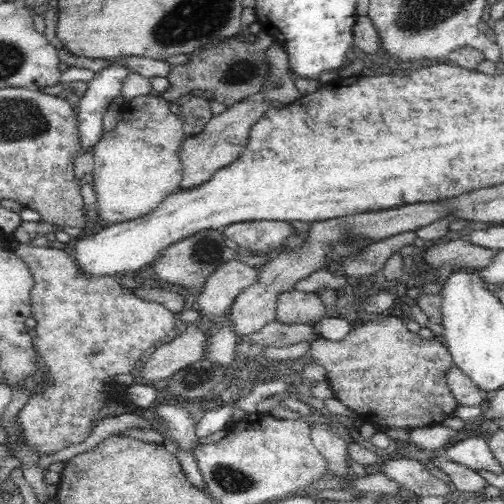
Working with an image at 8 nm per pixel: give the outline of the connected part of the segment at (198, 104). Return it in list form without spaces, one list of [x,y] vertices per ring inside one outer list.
[[[192,94],[184,95],[169,104],[170,110],[183,122],[183,130],[189,137],[195,137],[204,130],[207,122],[212,118],[208,100],[196,98]]]

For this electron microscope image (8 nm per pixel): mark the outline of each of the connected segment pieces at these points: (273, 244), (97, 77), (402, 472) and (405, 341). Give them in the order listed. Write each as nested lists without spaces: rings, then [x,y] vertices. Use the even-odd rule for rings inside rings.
[[[268,220],[230,224],[224,228],[224,235],[247,252],[267,253],[296,239],[296,233],[288,222]]]
[[[112,65],[94,74],[88,83],[88,89],[83,94],[78,108],[78,130],[82,149],[88,151],[102,136],[102,118],[108,105],[122,92],[124,82],[132,76],[124,65]]]
[[[399,457],[383,460],[381,472],[396,482],[407,493],[414,493],[414,499],[423,497],[446,497],[450,488],[424,470],[422,461]]]
[[[386,317],[384,322],[370,322],[360,325],[346,336],[342,342],[318,338],[310,342],[311,357],[327,372],[330,388],[342,404],[354,410],[361,423],[372,424],[377,430],[382,428],[403,429],[406,433],[420,427],[430,426],[432,420],[438,425],[442,420],[454,415],[458,407],[450,389],[446,387],[444,374],[454,366],[453,358],[440,340],[422,340],[402,324],[401,318]]]

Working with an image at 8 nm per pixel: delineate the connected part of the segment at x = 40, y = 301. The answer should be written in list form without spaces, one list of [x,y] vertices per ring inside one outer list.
[[[20,243],[16,254],[32,273],[34,284],[30,292],[30,302],[31,316],[37,320],[36,346],[46,365],[46,372],[52,378],[40,394],[33,393],[20,408],[20,412],[16,412],[16,423],[20,425],[18,443],[36,452],[39,458],[84,442],[99,422],[117,416],[103,414],[104,409],[110,408],[112,403],[130,406],[126,391],[116,390],[121,385],[116,378],[121,374],[132,374],[148,348],[162,344],[173,335],[172,328],[177,314],[160,303],[137,298],[131,289],[121,286],[118,278],[110,275],[86,277],[78,270],[74,258],[70,258],[62,249]]]

